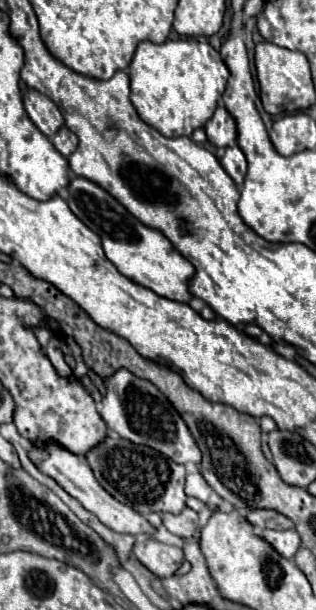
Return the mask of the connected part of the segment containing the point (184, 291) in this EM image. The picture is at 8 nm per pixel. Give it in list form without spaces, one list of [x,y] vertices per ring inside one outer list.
[[[72,177],[66,191],[68,191],[66,203],[70,211],[86,227],[90,227],[94,233],[100,235],[106,257],[118,267],[120,273],[124,273],[132,281],[152,289],[162,297],[184,303],[192,299],[188,291],[188,279],[194,275],[194,267],[172,247],[172,243],[158,229],[142,225],[108,191],[104,191],[100,185],[84,177]]]

